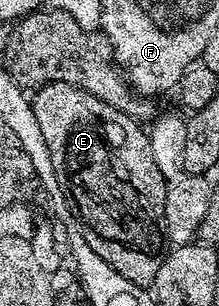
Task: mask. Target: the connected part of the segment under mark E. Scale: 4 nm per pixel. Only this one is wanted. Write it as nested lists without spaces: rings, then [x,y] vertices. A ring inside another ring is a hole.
[[[49,82],[47,86],[37,87],[32,94],[32,105],[56,180],[82,227],[88,248],[92,248],[100,260],[116,268],[124,280],[132,280],[132,284],[143,288],[149,287],[156,280],[156,272],[160,272],[160,264],[168,250],[166,232],[162,228],[168,180],[160,168],[156,168],[156,160],[152,160],[149,133],[138,127],[137,117],[112,108],[112,104],[106,104],[92,92],[72,84]]]

